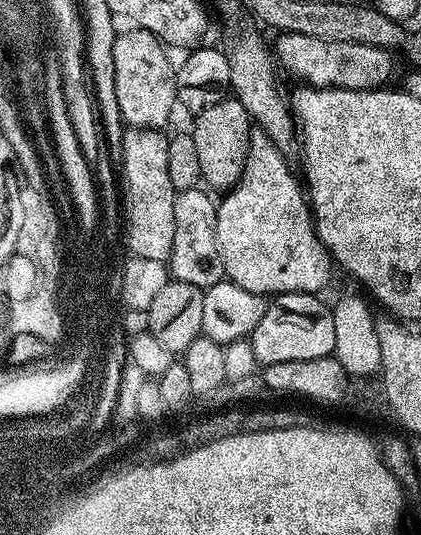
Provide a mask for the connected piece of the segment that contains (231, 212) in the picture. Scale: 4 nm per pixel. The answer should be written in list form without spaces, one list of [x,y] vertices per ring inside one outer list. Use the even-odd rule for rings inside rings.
[[[258,127],[252,128],[245,167],[241,171],[239,180],[222,194],[223,201],[221,197],[215,211],[217,251],[221,255],[226,280],[232,281],[245,291],[262,295],[280,293],[319,295],[322,294],[322,289],[326,287],[327,280],[331,277],[331,269],[333,270],[331,254],[315,233],[315,223],[304,186],[296,174],[296,178],[291,174],[291,169],[283,157],[286,157],[284,150],[275,146],[269,135]]]

